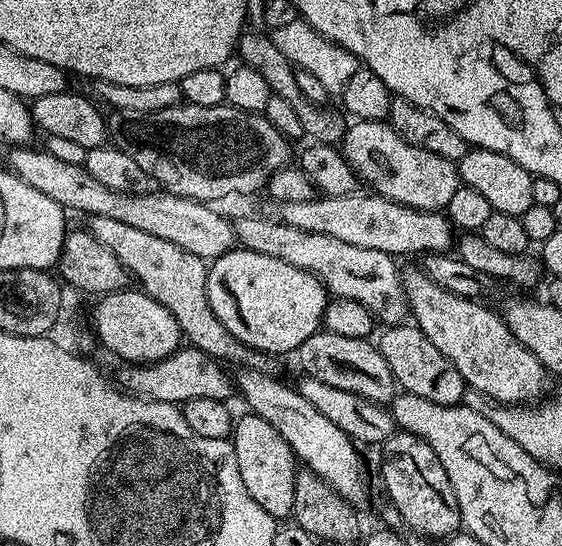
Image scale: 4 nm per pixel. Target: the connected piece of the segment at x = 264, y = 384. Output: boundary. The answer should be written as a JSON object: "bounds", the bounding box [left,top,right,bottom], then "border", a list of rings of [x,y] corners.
{"bounds":[234,367,368,506],"border":[[[241,367],[235,373],[234,388],[248,403],[247,411],[258,418],[266,418],[296,455],[297,461],[307,471],[326,481],[344,500],[360,506],[368,496],[368,468],[360,457],[361,449],[326,414],[318,414],[302,394],[291,384],[283,384],[273,374],[262,374],[262,370]]]}

